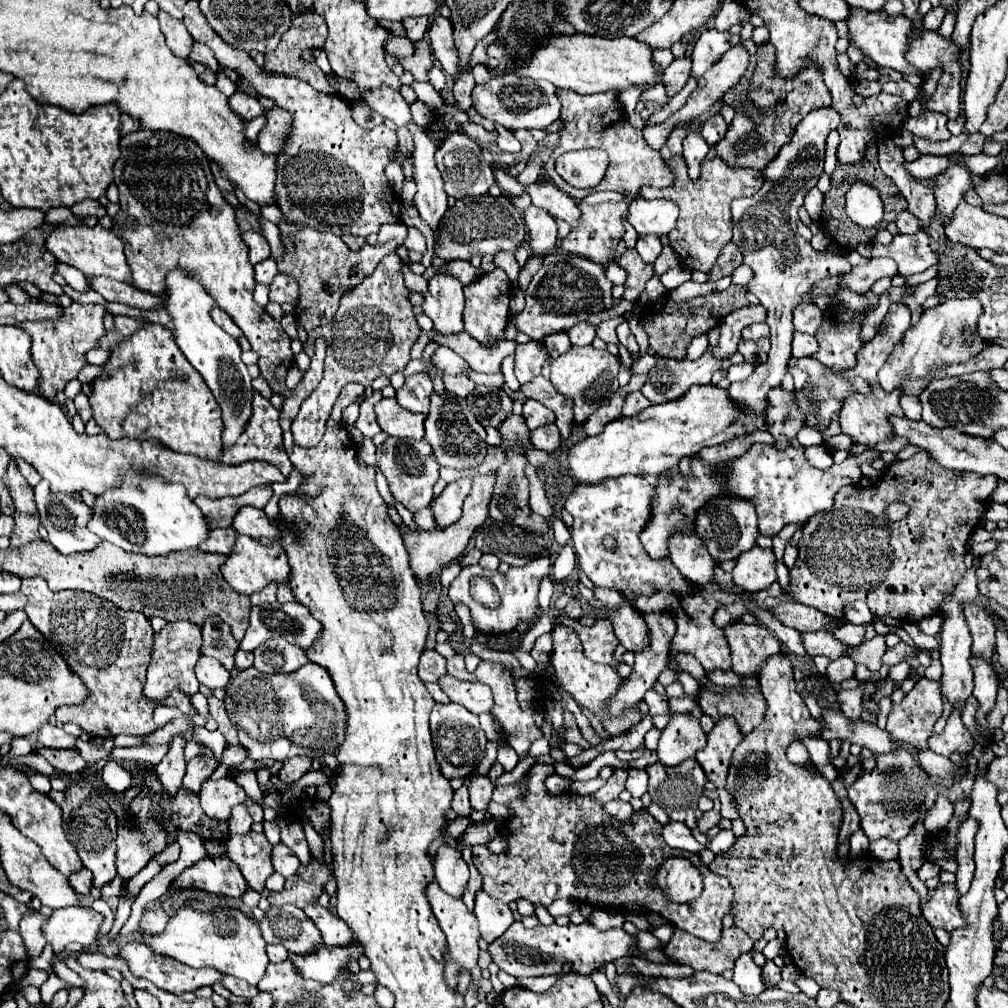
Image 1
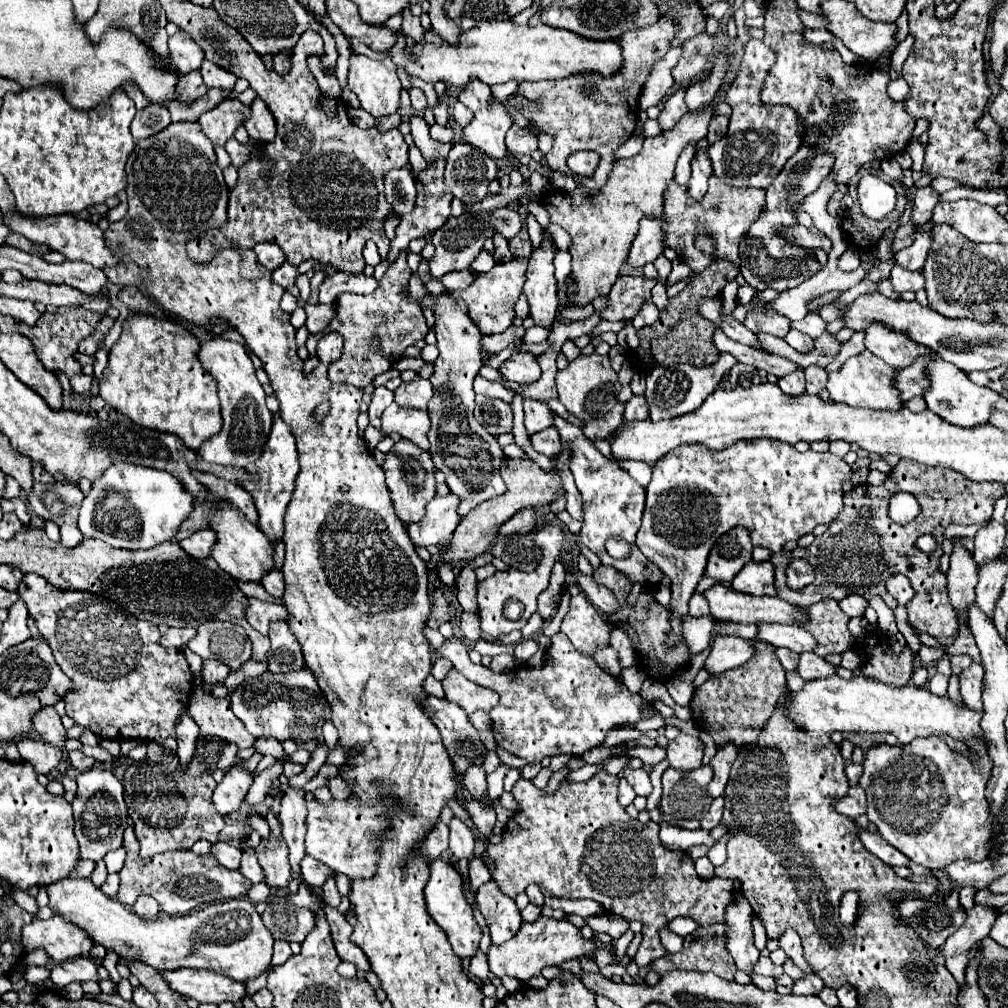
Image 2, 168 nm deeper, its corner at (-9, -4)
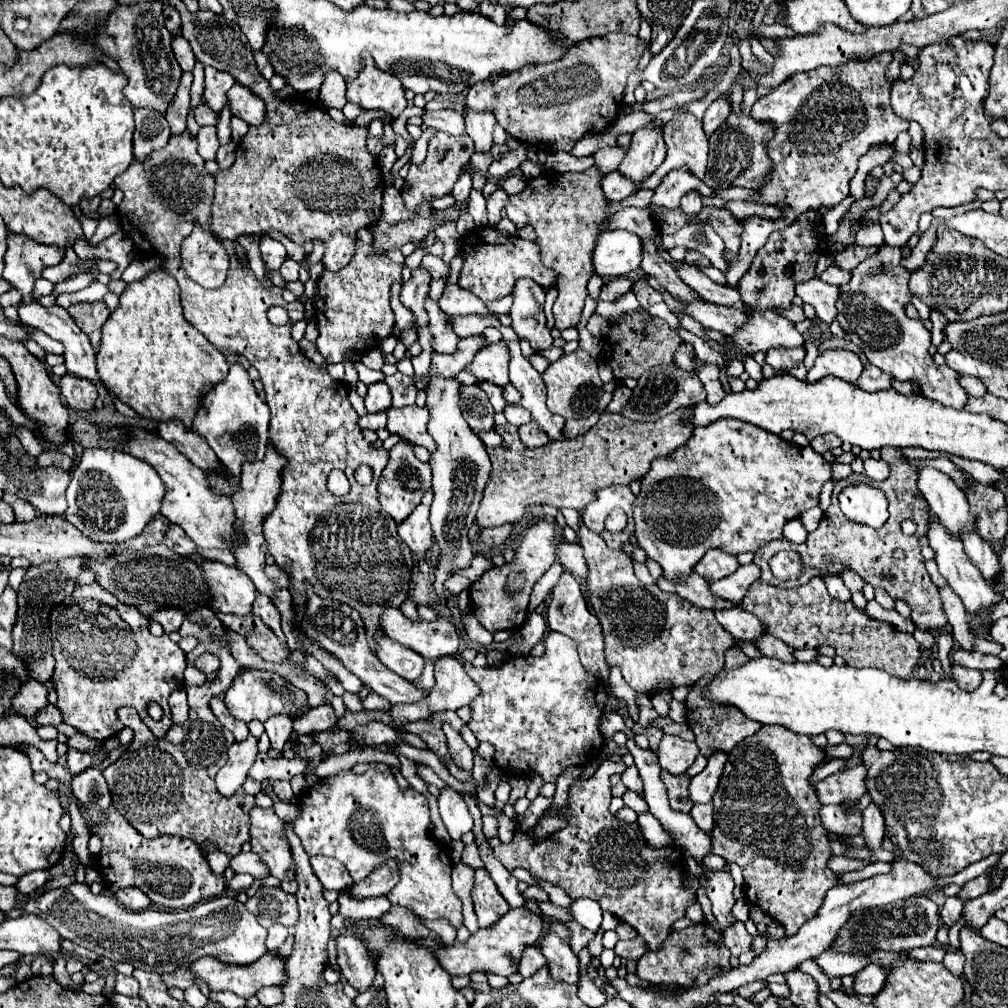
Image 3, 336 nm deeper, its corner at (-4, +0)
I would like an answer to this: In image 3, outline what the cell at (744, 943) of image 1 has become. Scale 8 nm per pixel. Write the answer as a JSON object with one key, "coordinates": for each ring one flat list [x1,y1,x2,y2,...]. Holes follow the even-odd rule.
{"coordinates":[[698,923,668,935,660,951,650,951,642,955,638,959,636,975,654,985,676,983,684,987,700,987,700,983,708,983,708,979,714,979,716,975,724,975,724,971,730,971,730,969,732,969,730,949,724,945,722,935,714,931,708,923]]}

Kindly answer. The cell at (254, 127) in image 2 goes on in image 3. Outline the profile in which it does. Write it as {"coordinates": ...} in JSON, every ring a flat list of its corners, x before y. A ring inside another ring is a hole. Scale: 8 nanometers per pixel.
{"coordinates":[[234,85,228,91,230,111,234,117,246,121,250,127,258,127,264,121,264,103,252,95,252,91,244,85]]}

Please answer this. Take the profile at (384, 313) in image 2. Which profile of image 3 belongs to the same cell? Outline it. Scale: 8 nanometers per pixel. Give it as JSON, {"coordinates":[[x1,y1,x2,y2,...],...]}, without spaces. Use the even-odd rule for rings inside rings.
{"coordinates":[[356,241,354,259,342,271,324,271,318,281,314,309,320,331,316,345,326,363,340,363,346,353,364,353,392,335,396,319,394,311,390,309,390,287,392,283,400,281,400,275,400,263,394,263,388,257,368,259,366,243,360,241]]}

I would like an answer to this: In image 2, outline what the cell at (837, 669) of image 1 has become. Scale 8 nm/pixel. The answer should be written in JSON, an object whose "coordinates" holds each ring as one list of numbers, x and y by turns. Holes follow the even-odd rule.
{"coordinates":[[799,653,797,673,809,681,809,679,821,679,825,675,835,675,835,665,827,663,823,657,817,657,813,653]]}

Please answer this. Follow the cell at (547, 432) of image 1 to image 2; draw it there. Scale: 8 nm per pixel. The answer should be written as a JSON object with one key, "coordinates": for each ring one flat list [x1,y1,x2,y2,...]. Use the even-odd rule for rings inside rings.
{"coordinates":[[547,427,545,431,533,433,531,443,533,443,535,451,539,451,539,453,543,453,547,457,559,455,559,451,561,451,561,441,557,439,557,431,553,431,553,427]]}

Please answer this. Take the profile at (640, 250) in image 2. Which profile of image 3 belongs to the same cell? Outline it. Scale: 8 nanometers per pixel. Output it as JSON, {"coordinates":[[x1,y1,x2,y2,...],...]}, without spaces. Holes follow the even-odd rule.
{"coordinates":[[614,229,598,237,594,249,594,271,602,277,626,275,640,269,642,239,630,231]]}

